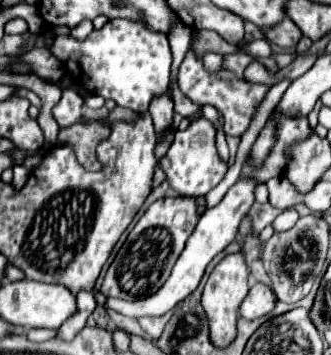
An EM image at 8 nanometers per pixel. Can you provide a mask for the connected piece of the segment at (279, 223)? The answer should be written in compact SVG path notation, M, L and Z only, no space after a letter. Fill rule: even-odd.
M289 209L289 211L283 211L275 221L273 221L273 231L279 233L279 231L289 231L295 223L297 223L297 213L295 209Z

